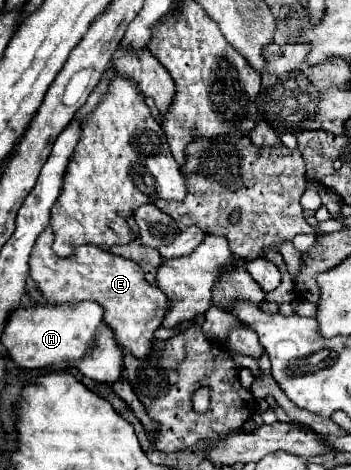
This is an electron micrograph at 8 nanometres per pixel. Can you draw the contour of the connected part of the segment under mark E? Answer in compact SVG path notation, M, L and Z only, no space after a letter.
M50 227L36 239L34 251L30 253L30 277L36 287L44 293L50 303L68 305L82 301L96 301L104 307L104 319L112 327L116 341L126 347L132 355L146 355L154 341L154 331L162 327L162 319L168 311L168 297L160 287L146 283L142 269L132 259L122 259L110 251L94 245L82 245L72 257L60 259L52 251Z

